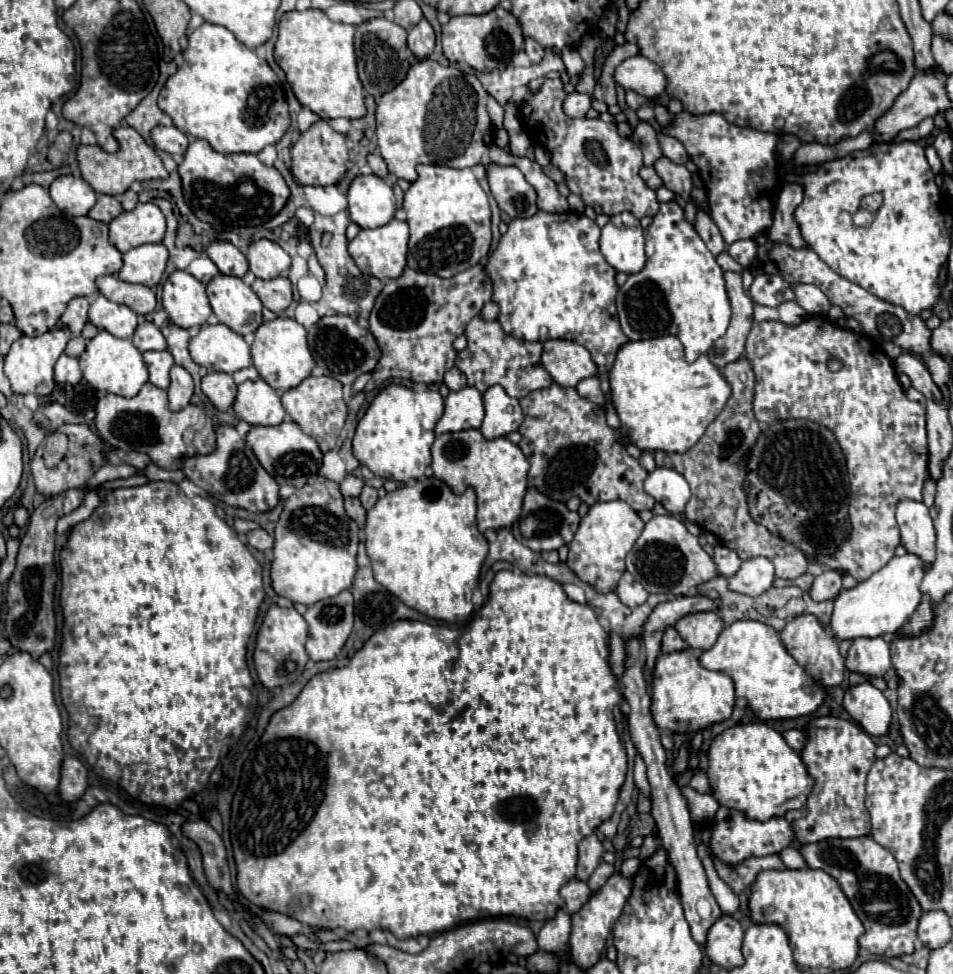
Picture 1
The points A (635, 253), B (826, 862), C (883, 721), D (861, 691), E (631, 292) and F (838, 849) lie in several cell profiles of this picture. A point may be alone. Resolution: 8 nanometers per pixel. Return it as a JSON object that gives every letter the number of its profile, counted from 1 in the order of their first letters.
{"A":1,"B":2,"C":3,"D":3,"E":4,"F":2}

